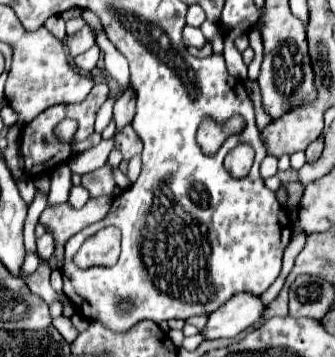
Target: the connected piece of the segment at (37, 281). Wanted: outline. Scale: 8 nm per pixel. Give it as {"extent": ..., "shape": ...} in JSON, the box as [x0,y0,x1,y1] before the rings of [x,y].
{"extent":[30,266,60,304],"shape":[[[42,266],[42,270],[34,272],[34,282],[30,282],[30,290],[36,296],[40,296],[46,304],[52,304],[54,300],[60,300],[58,294],[50,288],[50,272],[52,272],[52,268]]]}

